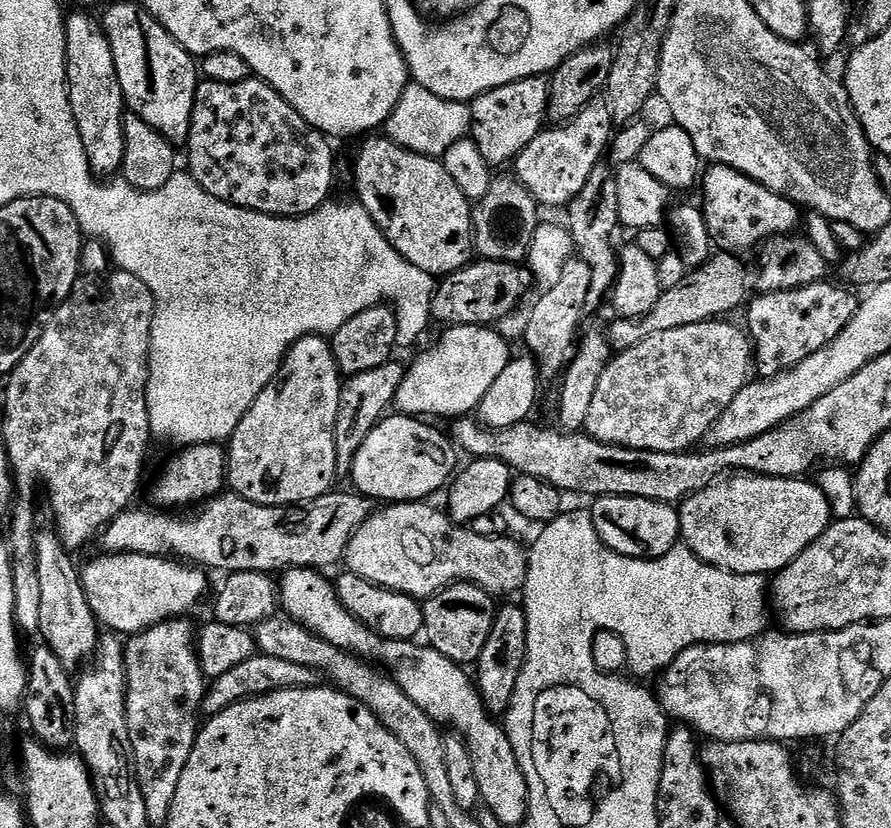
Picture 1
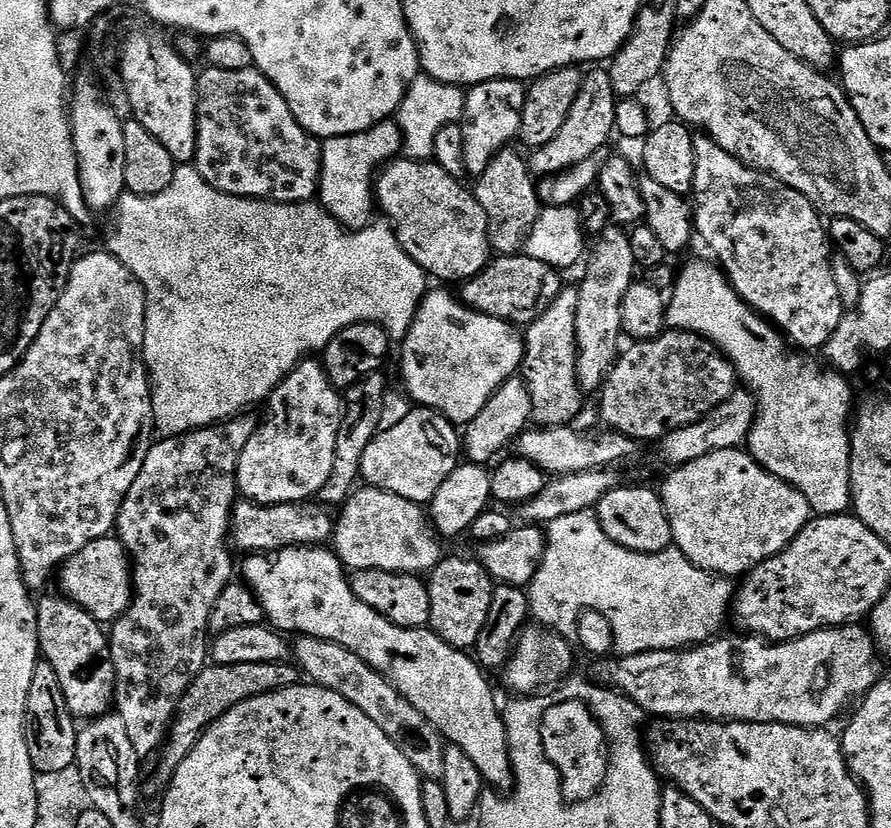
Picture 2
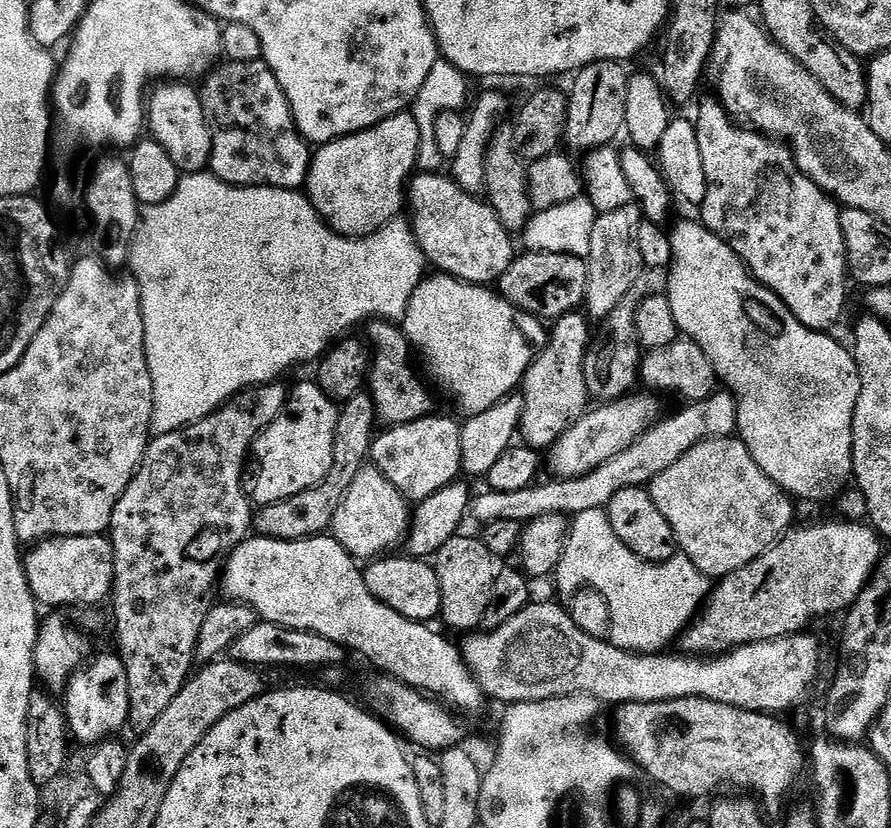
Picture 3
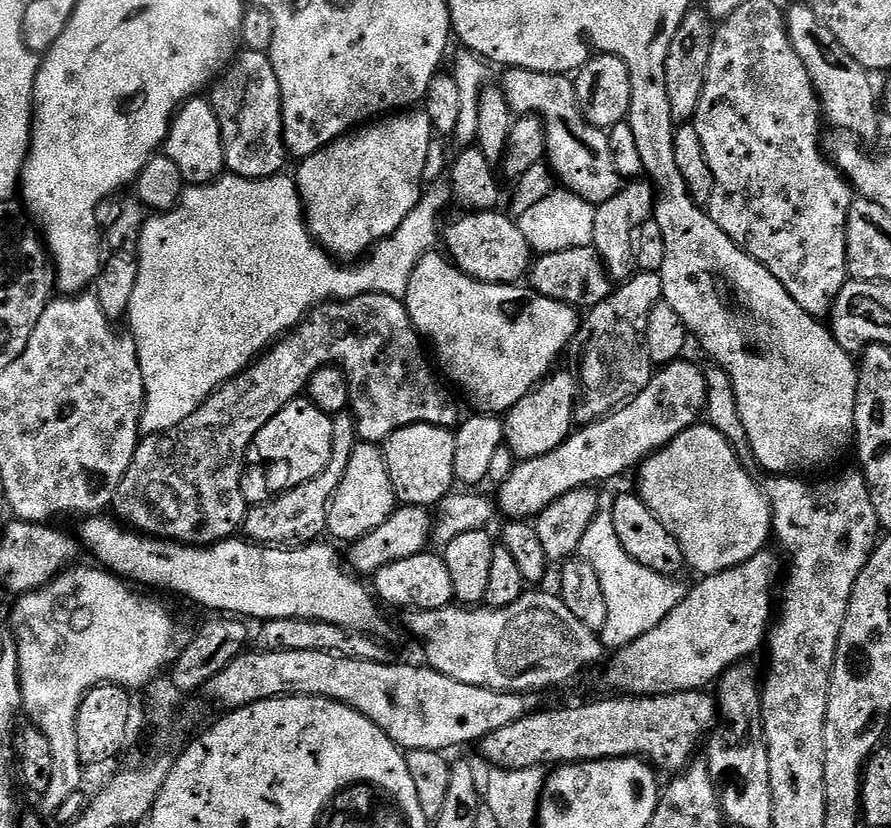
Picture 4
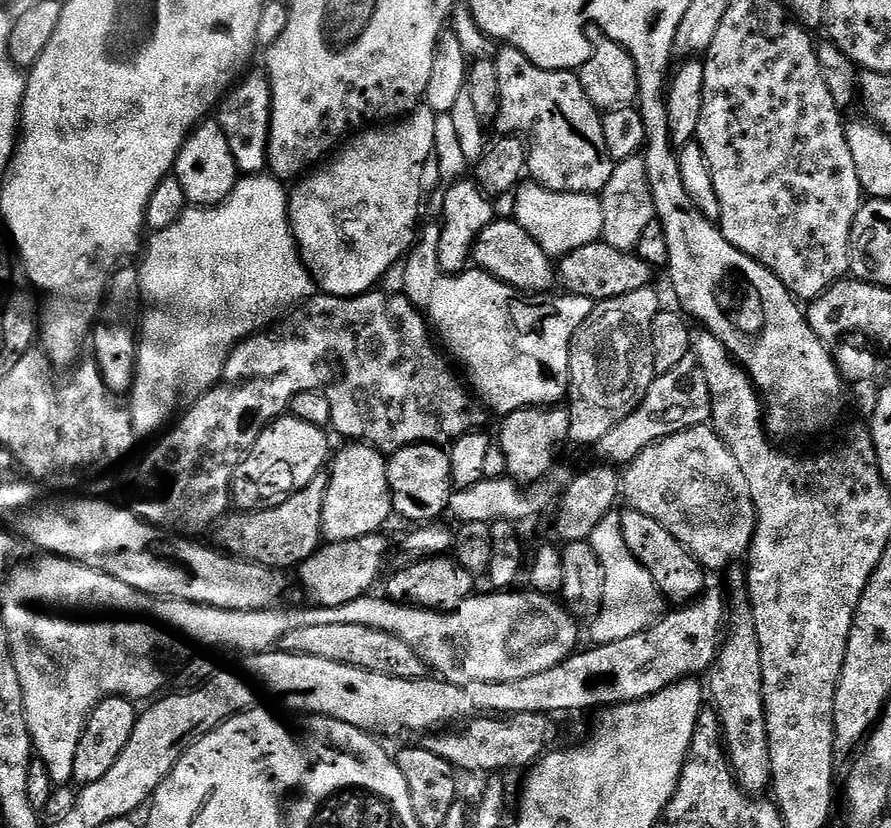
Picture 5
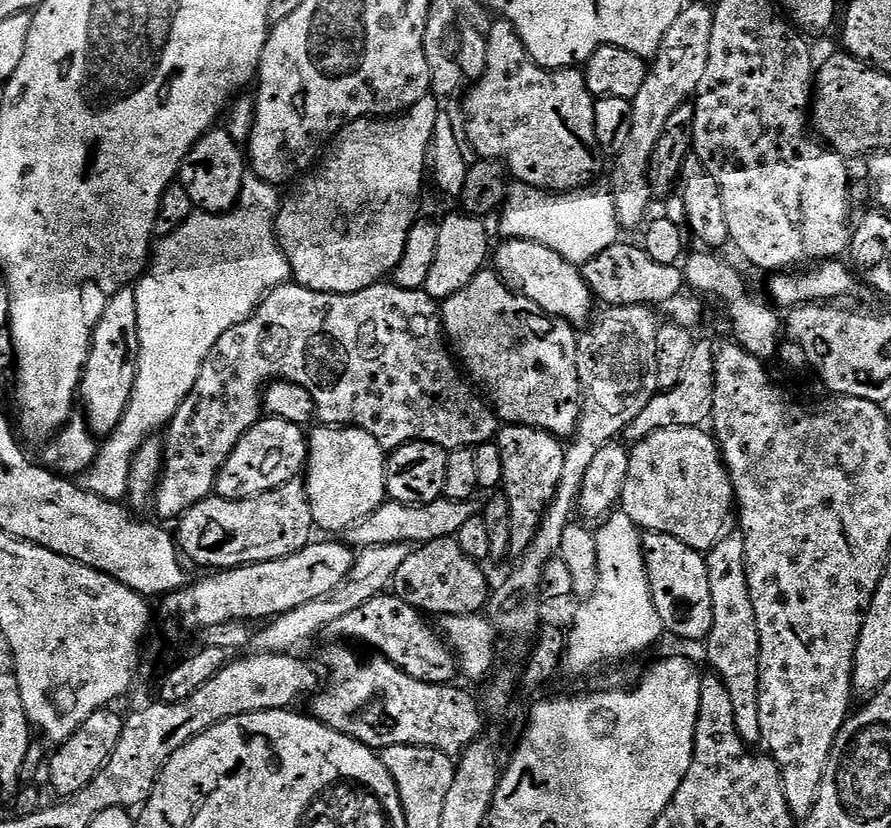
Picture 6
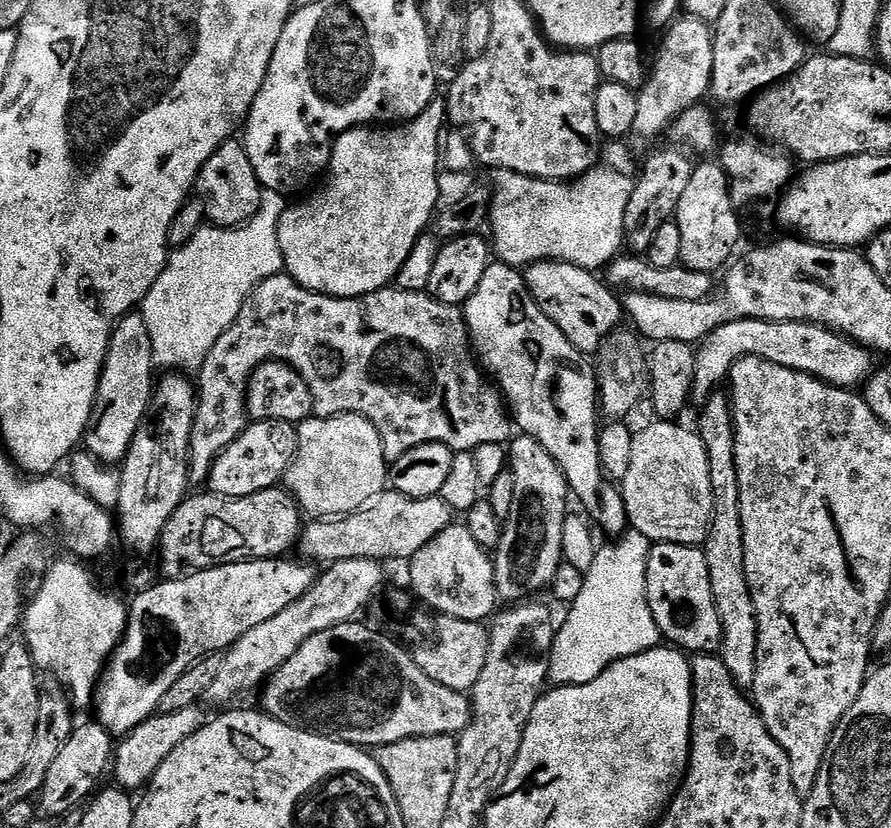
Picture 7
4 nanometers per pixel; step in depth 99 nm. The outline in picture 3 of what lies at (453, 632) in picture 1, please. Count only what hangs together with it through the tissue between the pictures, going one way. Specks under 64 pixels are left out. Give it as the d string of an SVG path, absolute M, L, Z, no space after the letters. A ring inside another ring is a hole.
M458 534L450 538L450 542L446 542L446 546L442 546L442 550L438 550L434 557L438 586L442 590L439 619L459 634L468 634L480 628L486 606L490 606L498 571L497 557L486 550L483 539L479 535L464 535Z

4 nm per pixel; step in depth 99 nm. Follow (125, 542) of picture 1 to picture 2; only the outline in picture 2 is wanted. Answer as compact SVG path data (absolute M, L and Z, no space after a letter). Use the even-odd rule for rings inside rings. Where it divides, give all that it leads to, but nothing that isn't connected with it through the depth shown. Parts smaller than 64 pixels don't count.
M240 502L232 510L230 540L244 554L275 554L284 548L324 546L334 536L334 516L328 512L331 511L327 507L316 502L269 505Z

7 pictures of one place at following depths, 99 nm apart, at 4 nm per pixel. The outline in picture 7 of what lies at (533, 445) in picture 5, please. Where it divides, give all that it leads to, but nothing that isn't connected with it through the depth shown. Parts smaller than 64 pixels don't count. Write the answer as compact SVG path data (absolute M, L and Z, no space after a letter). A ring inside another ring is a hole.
M516 434L511 437L506 448L508 468L514 478L514 506L510 506L510 514L503 521L500 541L494 549L494 582L496 595L504 602L520 602L551 585L558 566L563 561L562 554L562 522L570 515L568 500L570 489L558 462L550 458L546 446L533 436Z

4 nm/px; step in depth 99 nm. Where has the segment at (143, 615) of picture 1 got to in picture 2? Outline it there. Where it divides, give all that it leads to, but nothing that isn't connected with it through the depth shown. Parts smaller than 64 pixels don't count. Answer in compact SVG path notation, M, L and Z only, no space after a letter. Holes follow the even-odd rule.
M105 534L90 546L82 546L78 554L64 561L58 572L63 595L75 604L86 609L92 617L108 626L120 619L132 605L134 589L132 586L132 569L134 565L124 543L115 535Z

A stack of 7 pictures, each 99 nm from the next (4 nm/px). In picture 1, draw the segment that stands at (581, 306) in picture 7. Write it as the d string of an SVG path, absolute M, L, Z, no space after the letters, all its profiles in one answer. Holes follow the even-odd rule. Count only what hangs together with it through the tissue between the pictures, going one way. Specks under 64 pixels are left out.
M380 134L364 142L356 156L358 202L374 218L390 246L434 278L465 268L474 256L473 205L458 190L454 178L446 174L443 163L406 150Z

